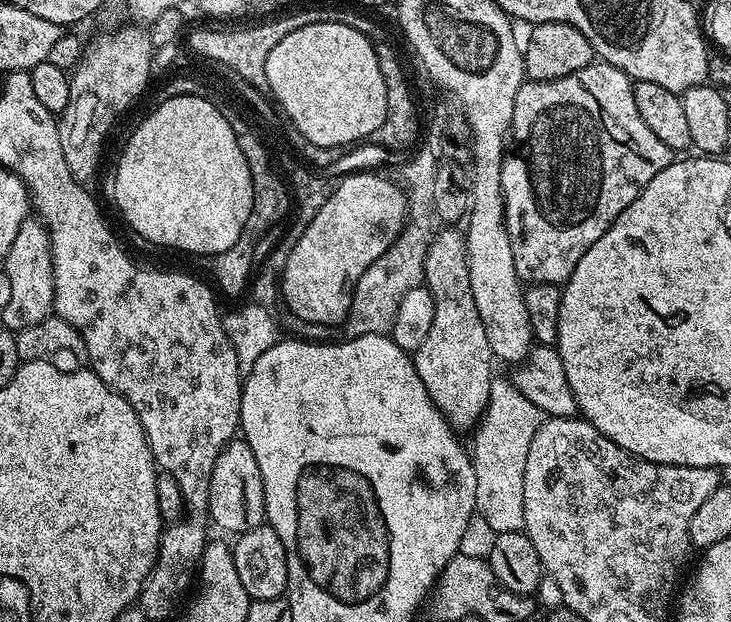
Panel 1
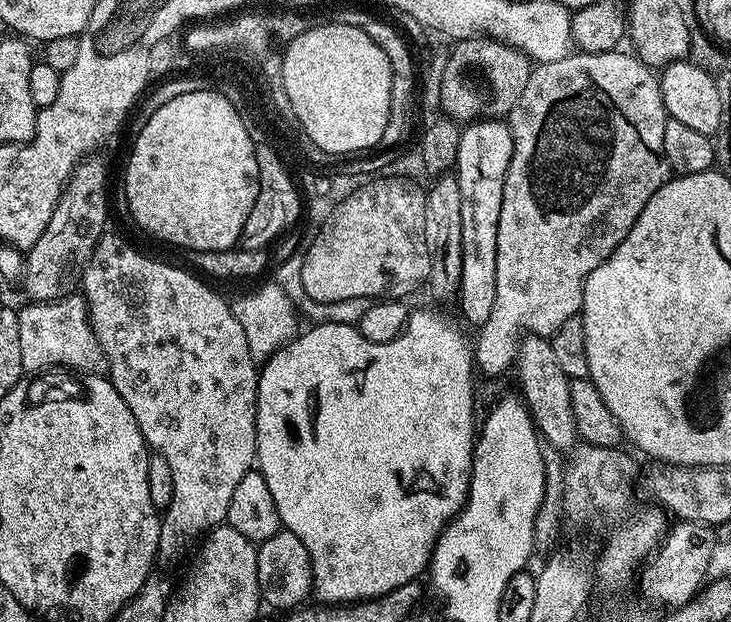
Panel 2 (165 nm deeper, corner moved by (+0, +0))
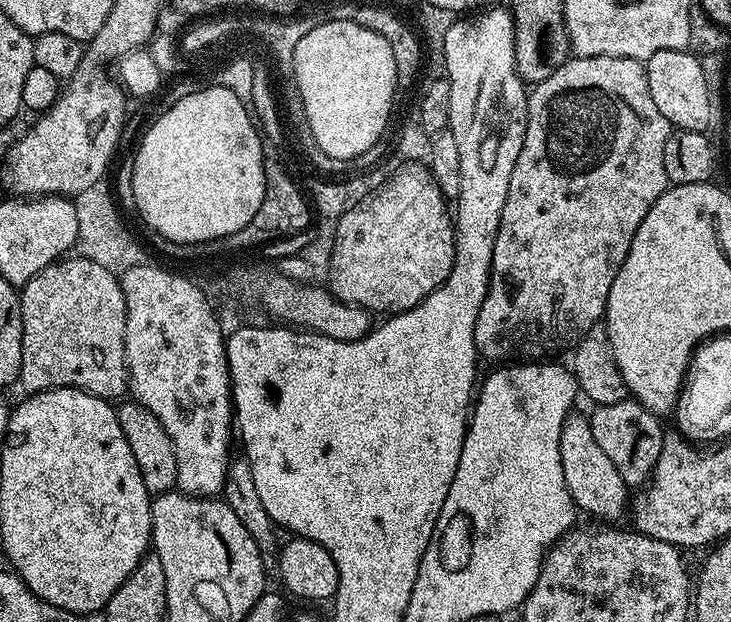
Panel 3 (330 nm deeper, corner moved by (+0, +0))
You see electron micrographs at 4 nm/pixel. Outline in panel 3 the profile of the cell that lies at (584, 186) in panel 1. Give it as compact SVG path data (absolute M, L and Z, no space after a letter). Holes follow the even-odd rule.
M621 56L569 58L558 70L554 70L554 74L550 74L550 78L546 78L529 91L526 134L522 142L522 150L518 154L518 162L514 162L514 174L510 174L510 190L506 190L506 206L502 206L502 218L492 255L492 277L488 280L488 293L474 322L476 351L483 359L485 356L488 360L500 360L496 362L544 362L549 358L559 357L556 356L559 352L567 353L588 333L590 326L603 321L610 286L630 250L630 242L634 242L634 234L638 234L638 226L642 226L642 218L650 214L650 206L654 206L654 202L658 202L661 194L670 187L666 162L662 162L662 154L666 154L666 142L673 131L668 120L662 118L658 106L654 106L654 98L650 98L645 65L634 58Z

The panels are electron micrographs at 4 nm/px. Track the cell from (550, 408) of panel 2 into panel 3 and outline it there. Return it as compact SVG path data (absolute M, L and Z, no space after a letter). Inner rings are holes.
M570 414L562 426L560 449L562 450L562 474L570 490L572 500L581 513L589 512L600 520L616 520L625 515L629 503L629 485L624 483L622 474L614 470L614 462L606 458L605 452L594 442L592 421L587 415Z

